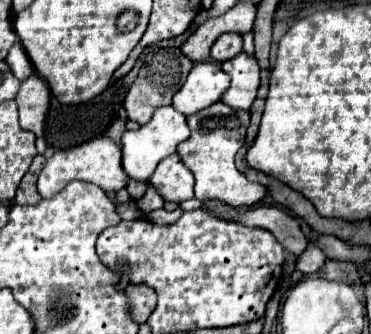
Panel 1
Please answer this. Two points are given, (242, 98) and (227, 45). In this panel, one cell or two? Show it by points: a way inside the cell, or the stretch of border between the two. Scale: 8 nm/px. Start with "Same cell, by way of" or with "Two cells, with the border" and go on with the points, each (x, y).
Two cells, with the border (221, 64), (223, 62), (226, 62), (227, 60), (230, 60), (231, 58), (234, 58), (235, 56), (237, 56), (237, 54), (240, 54), (242, 51)

